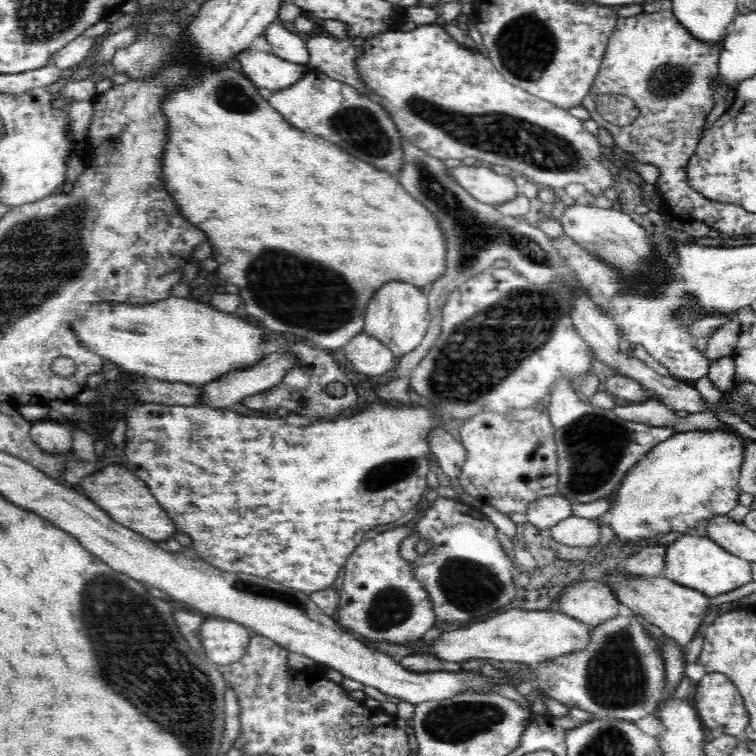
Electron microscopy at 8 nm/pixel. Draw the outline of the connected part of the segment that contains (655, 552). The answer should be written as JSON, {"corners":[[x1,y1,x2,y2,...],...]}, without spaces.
{"corners":[[646,545,638,554,624,560,621,570,631,576,658,576,664,570,666,553,666,545]]}

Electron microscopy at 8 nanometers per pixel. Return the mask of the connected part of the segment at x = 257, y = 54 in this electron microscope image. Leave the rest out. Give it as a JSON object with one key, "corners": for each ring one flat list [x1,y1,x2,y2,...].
{"corners":[[247,48,238,56,243,73,259,88,280,90,298,82,312,69,303,64,288,62,270,52]]}

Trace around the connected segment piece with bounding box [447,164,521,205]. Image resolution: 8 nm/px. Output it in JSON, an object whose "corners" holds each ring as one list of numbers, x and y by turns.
{"corners":[[487,164,476,167,461,165,448,169,447,174,476,200,491,205,509,201,521,192,513,181,513,175,497,174]]}

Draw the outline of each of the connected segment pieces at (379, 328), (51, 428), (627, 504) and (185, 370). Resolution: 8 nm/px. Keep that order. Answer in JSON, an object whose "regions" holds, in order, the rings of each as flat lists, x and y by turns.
{"regions":[[[390,280,377,288,375,295,367,302,363,332,380,340,395,356,403,356,422,342,430,320,426,288]],[[41,420,32,423,29,428,29,436,40,449,48,453,66,453,71,450,73,437,71,429,66,424,60,424,52,420]],[[733,430,686,431,670,436,668,440,656,444,622,477,619,486,609,495,610,509,593,518,599,526,610,526,620,542,632,544,641,538,646,542,660,534,680,532,681,535,693,531,714,516,728,514,738,506,741,490,738,489,739,472,743,461,744,437]],[[170,297,145,305,116,303,116,301,94,303,85,317,75,320,74,329,75,335,88,351,100,354,100,357,116,363,124,371,134,372,136,376,146,376,166,382,204,386,222,378,224,374,256,366,258,360,262,360,265,356,261,346,264,333,252,325,244,314,226,313,210,304,187,297]]]}

